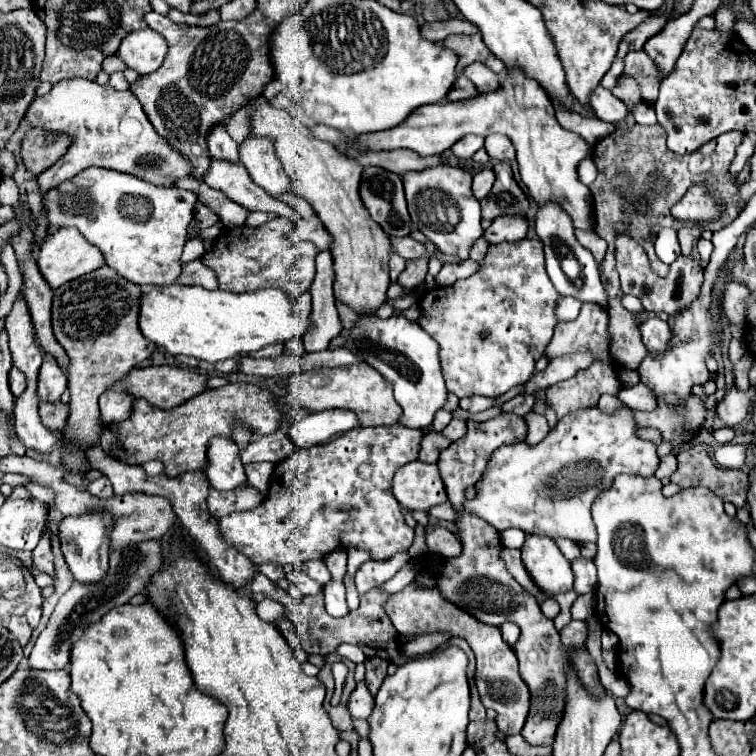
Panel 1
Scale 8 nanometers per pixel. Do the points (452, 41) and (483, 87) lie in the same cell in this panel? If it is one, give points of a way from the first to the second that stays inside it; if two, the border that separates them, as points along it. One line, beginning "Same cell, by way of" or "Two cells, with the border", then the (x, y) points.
Two cells, with the border (462, 73), (468, 65), (481, 61), (494, 73), (502, 74)

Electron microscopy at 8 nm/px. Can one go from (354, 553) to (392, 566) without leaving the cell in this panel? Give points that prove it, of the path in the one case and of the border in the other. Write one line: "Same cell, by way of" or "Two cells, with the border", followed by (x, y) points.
Two cells, with the border (354, 578), (356, 571), (358, 571), (358, 567), (362, 565), (364, 561), (367, 561), (371, 558)

